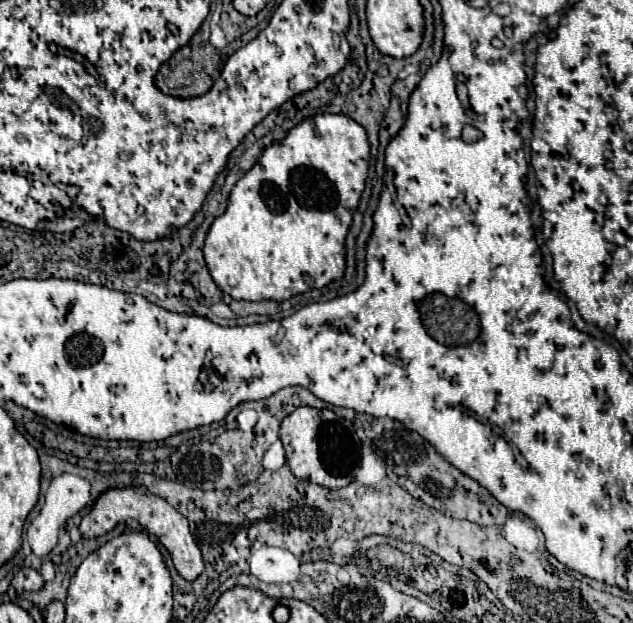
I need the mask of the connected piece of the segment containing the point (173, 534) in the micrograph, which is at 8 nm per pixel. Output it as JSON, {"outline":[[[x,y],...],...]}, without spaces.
{"outline":[[[130,486],[130,488],[106,490],[106,494],[102,494],[96,500],[96,504],[88,512],[88,516],[82,518],[78,528],[80,528],[82,538],[98,538],[98,536],[110,532],[112,528],[116,528],[118,524],[124,524],[128,520],[136,520],[142,528],[146,528],[150,534],[154,534],[158,538],[158,542],[170,552],[172,562],[174,562],[178,574],[184,580],[192,582],[202,574],[204,560],[202,560],[200,548],[196,546],[196,542],[194,542],[194,538],[192,538],[192,534],[188,530],[186,516],[182,516],[178,510],[174,510],[166,500],[150,494],[146,490],[146,486]]]}

